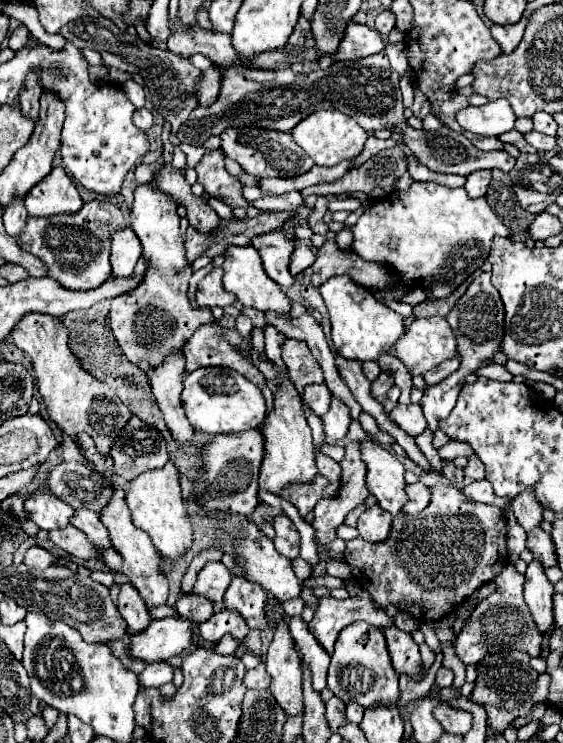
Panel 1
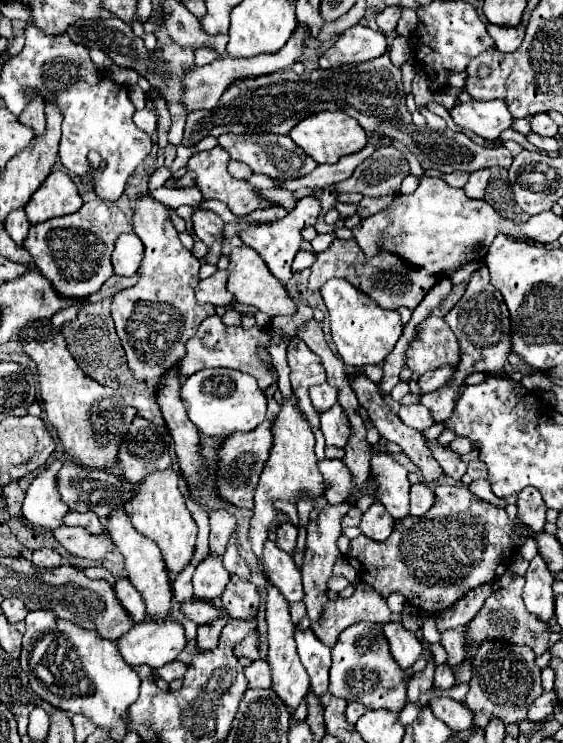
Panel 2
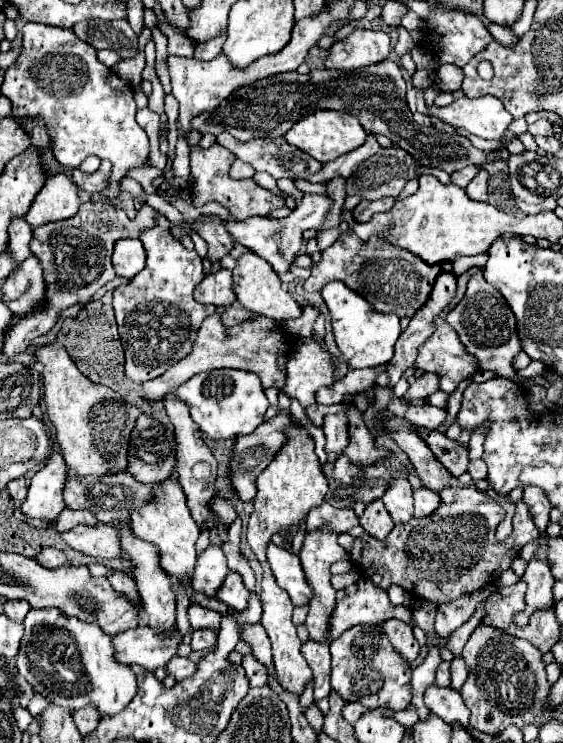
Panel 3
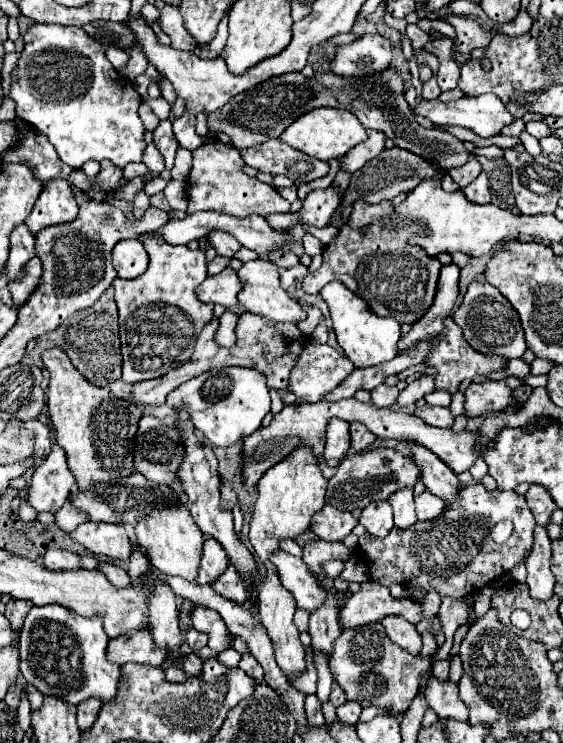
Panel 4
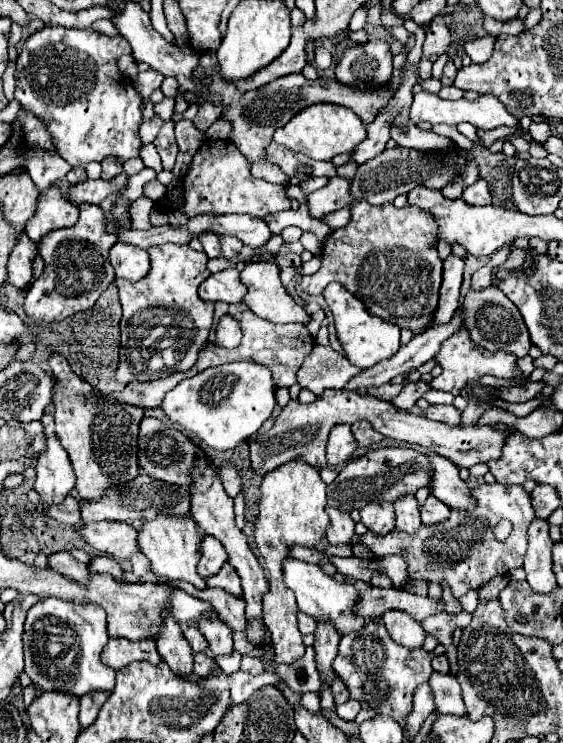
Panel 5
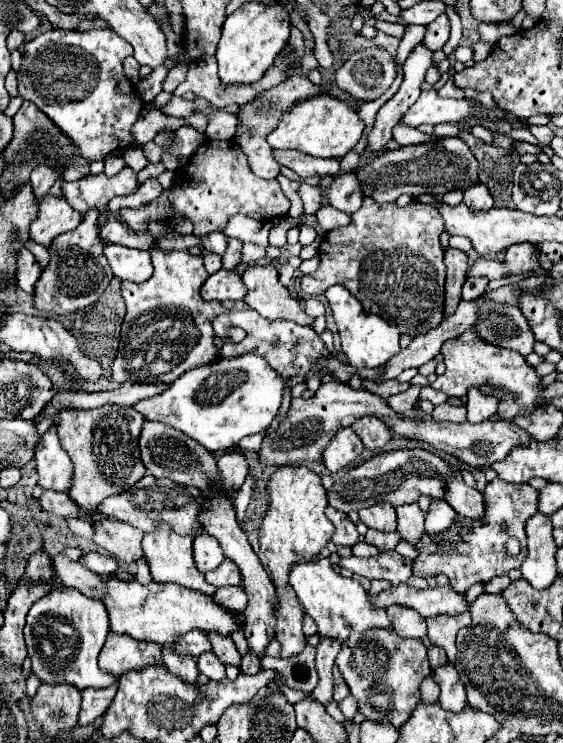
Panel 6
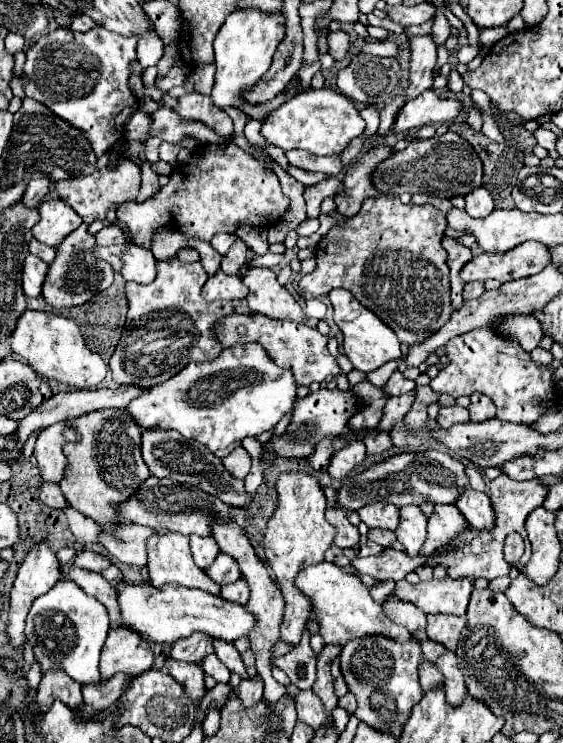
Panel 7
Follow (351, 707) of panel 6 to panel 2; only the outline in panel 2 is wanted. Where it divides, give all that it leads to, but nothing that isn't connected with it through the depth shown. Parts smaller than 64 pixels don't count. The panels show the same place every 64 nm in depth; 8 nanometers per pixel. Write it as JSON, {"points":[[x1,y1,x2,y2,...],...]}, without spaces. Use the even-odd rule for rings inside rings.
{"points":[[350,702,348,708,346,708,346,718,348,718,350,724,354,724,364,712,366,712,366,708,360,702]]}

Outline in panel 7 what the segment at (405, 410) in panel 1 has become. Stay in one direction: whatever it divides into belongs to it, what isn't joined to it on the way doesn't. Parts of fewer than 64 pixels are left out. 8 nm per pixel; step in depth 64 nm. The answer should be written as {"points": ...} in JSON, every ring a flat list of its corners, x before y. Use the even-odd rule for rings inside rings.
{"points":[[440,406,438,410,438,418,436,422,442,426,442,428,450,428,454,424,460,424,460,422,468,422,468,410,462,408,462,406]]}

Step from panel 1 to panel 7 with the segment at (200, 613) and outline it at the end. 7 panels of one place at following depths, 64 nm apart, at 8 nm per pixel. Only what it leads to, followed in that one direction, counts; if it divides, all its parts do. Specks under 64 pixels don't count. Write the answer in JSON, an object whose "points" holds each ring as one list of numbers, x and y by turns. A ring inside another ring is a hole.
{"points":[[214,640,214,650,216,650,216,656,222,660,222,664,230,672,236,672,242,678,248,676,246,668,244,668,244,662,242,662,238,650,234,648,234,644,224,644,224,640]]}

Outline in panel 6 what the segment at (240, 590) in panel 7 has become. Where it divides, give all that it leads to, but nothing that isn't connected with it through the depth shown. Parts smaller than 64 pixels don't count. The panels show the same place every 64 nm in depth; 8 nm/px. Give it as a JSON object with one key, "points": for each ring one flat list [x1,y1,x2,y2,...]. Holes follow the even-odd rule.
{"points":[[226,586,226,588,218,588,214,594,212,594,212,600,224,604,224,608,232,608,232,612,240,612,242,616,242,610,246,608,246,592,242,586]]}

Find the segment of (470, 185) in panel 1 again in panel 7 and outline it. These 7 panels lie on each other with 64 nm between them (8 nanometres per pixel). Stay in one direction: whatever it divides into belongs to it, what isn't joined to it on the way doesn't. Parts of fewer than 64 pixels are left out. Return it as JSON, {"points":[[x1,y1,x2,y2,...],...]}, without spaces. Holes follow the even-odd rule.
{"points":[[484,186,476,188,476,192,468,192,464,200,466,200,466,212,474,218,484,218,494,210,494,200]]}

